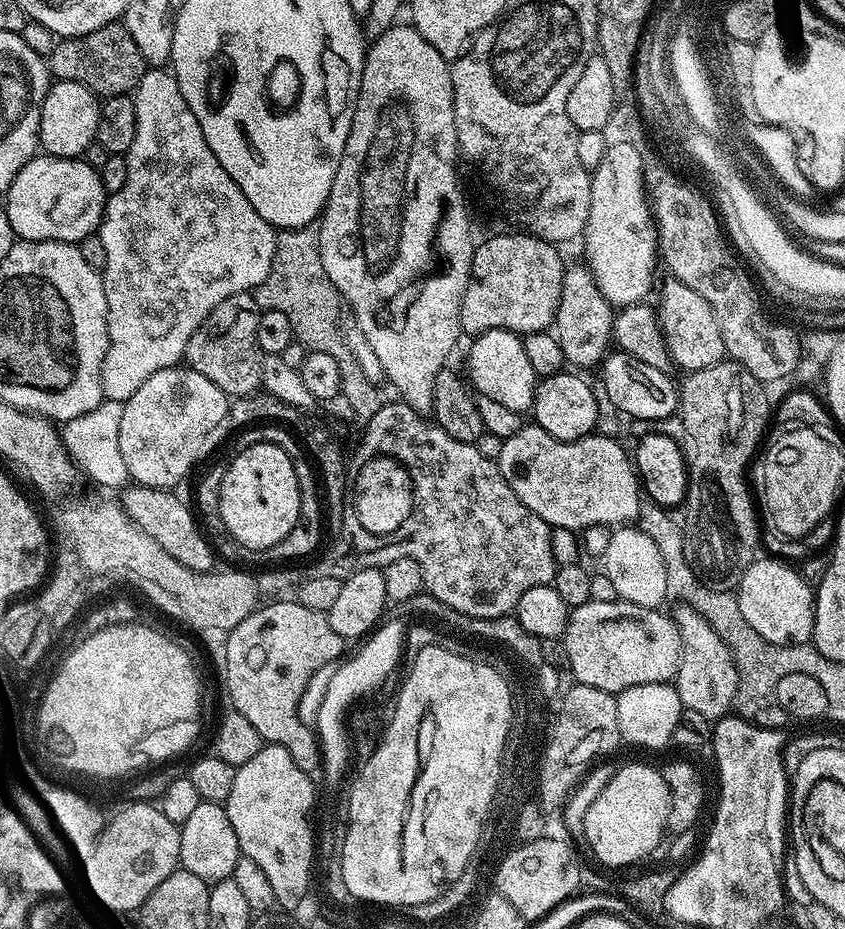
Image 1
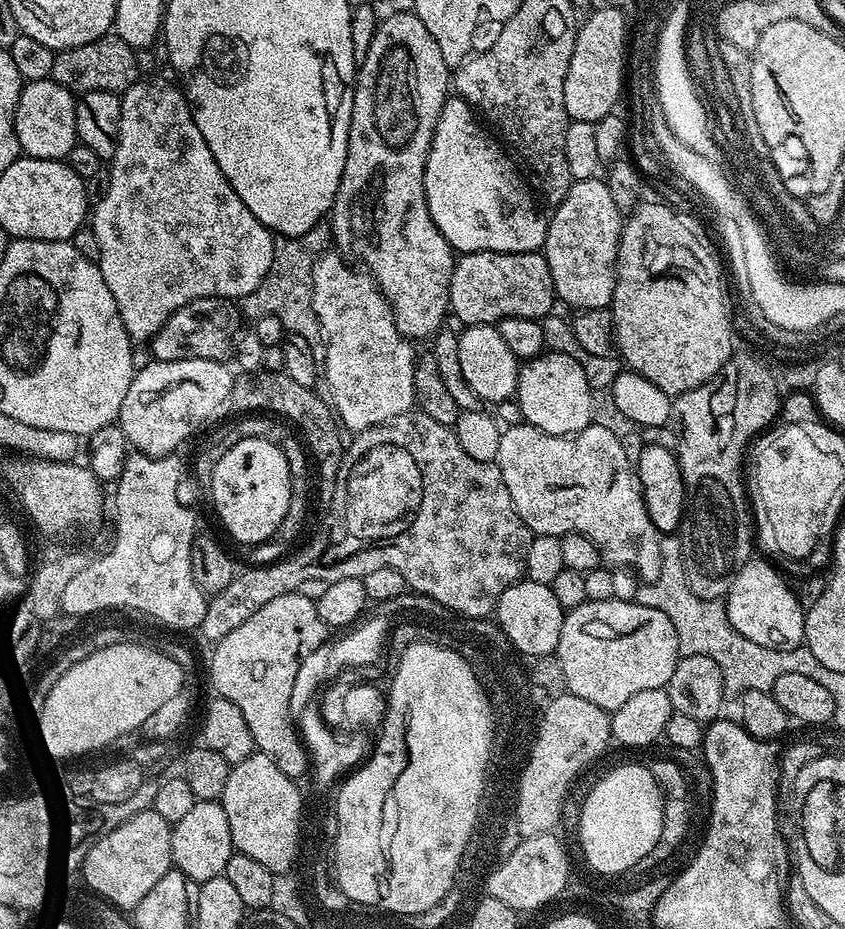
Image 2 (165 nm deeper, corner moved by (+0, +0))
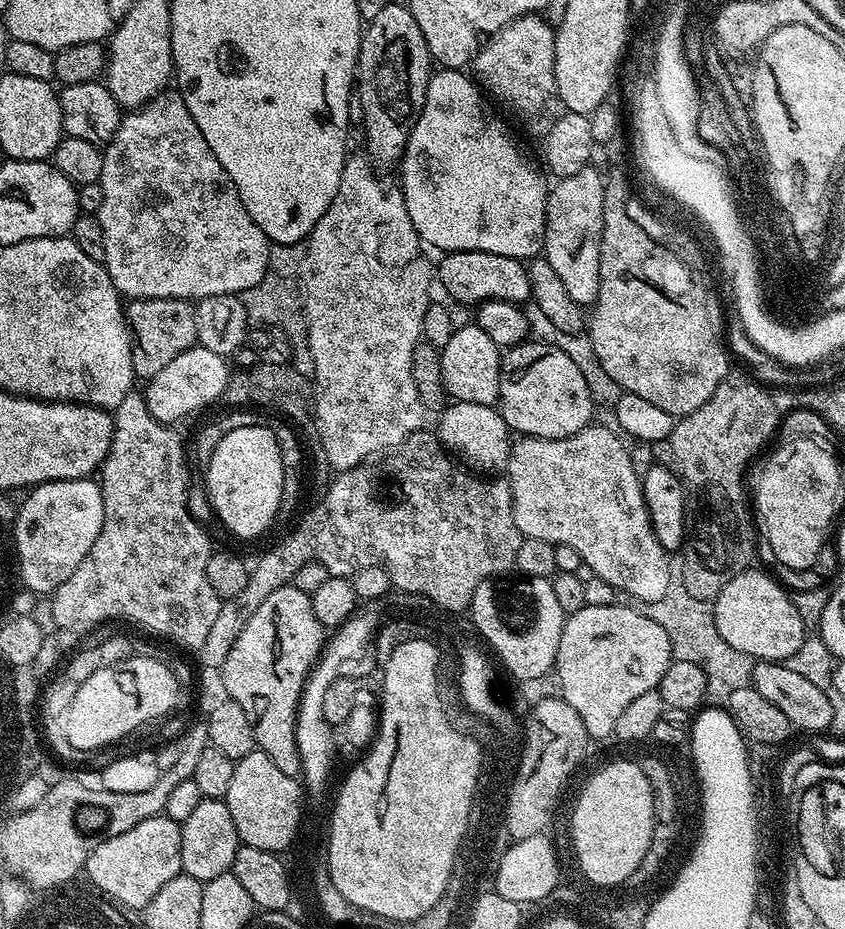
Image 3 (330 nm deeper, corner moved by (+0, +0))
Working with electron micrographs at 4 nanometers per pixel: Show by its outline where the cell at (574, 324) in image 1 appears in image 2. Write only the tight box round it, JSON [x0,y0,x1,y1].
[542,179,622,310]

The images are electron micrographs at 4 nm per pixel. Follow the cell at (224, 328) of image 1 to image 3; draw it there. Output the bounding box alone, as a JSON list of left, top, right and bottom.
[127,298,198,378]

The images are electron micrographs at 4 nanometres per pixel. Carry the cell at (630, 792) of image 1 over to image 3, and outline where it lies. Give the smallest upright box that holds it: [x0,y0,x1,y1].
[576,758,652,881]

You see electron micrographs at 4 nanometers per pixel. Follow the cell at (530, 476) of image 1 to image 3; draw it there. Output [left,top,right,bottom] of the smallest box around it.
[506,426,674,605]

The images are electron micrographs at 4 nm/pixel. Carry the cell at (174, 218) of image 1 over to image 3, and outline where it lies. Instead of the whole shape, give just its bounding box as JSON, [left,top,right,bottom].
[98,94,270,302]

